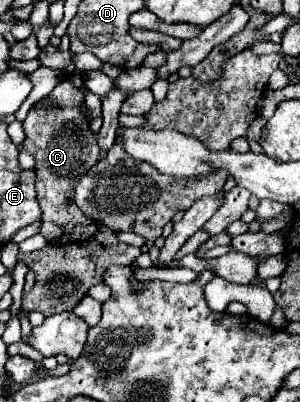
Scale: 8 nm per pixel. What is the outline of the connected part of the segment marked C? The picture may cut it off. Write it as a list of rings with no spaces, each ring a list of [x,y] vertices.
[[[63,79],[45,101],[55,101],[59,107],[47,115],[43,115],[43,109],[37,109],[37,107],[29,111],[27,119],[23,121],[27,139],[19,149],[29,151],[37,161],[35,191],[37,191],[37,203],[41,209],[39,233],[45,237],[45,241],[53,241],[61,237],[63,233],[69,233],[75,225],[93,223],[91,219],[81,217],[71,197],[73,197],[75,185],[79,183],[79,177],[83,177],[99,161],[99,147],[97,147],[95,133],[83,129],[83,115],[79,113],[79,105],[83,105],[85,93],[75,89],[69,79]]]

